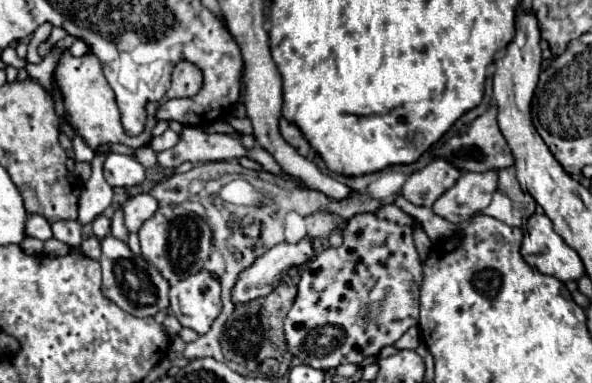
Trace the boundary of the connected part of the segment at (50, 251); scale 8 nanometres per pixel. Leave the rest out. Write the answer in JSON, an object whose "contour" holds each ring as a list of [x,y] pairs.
{"contour":[[[49,239],[49,241],[45,241],[45,255],[55,257],[55,255],[65,255],[67,251],[69,251],[69,245],[65,245],[65,243],[57,241],[57,239]]]}

